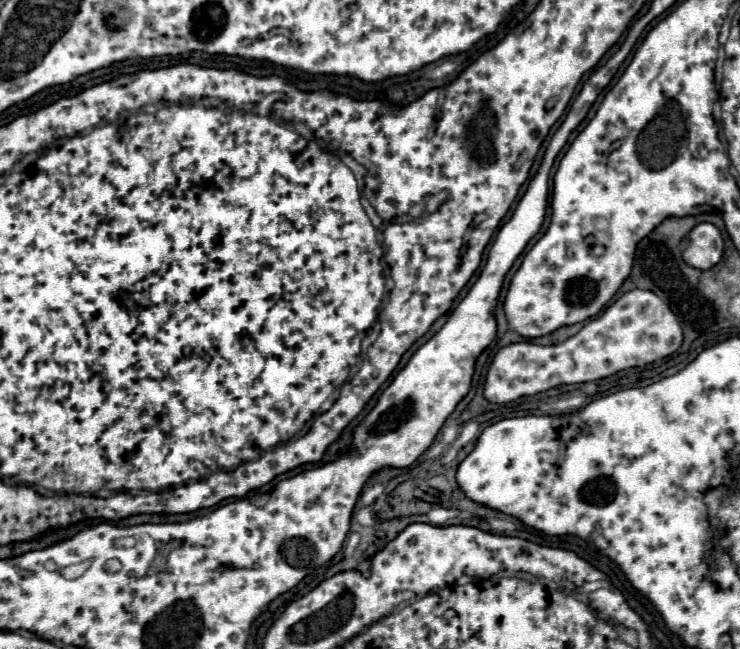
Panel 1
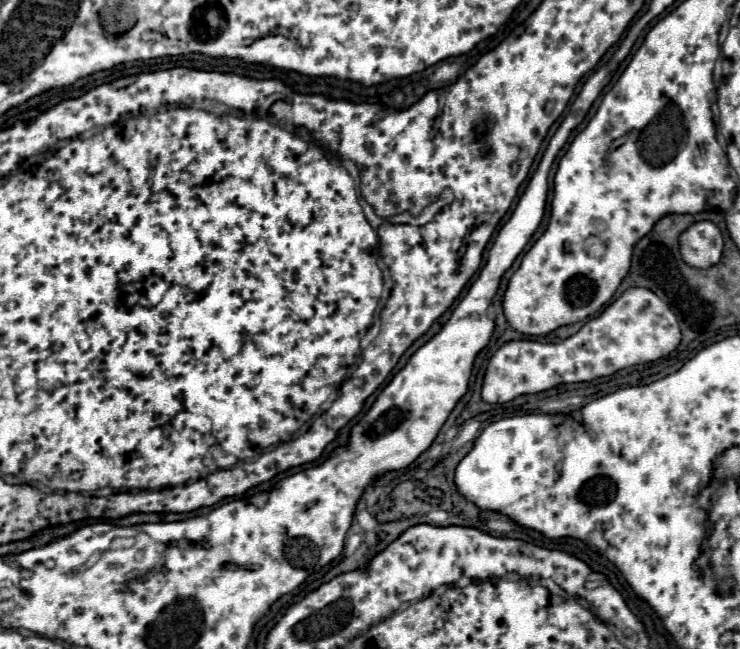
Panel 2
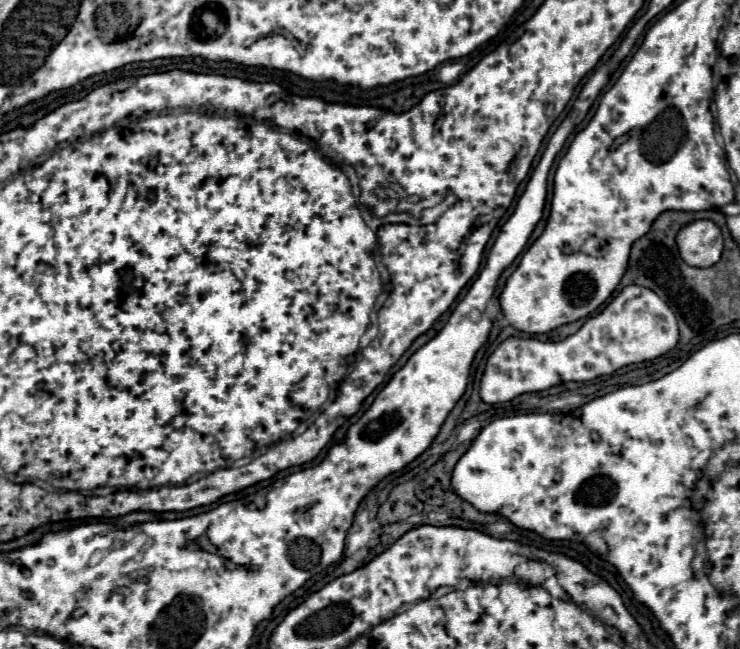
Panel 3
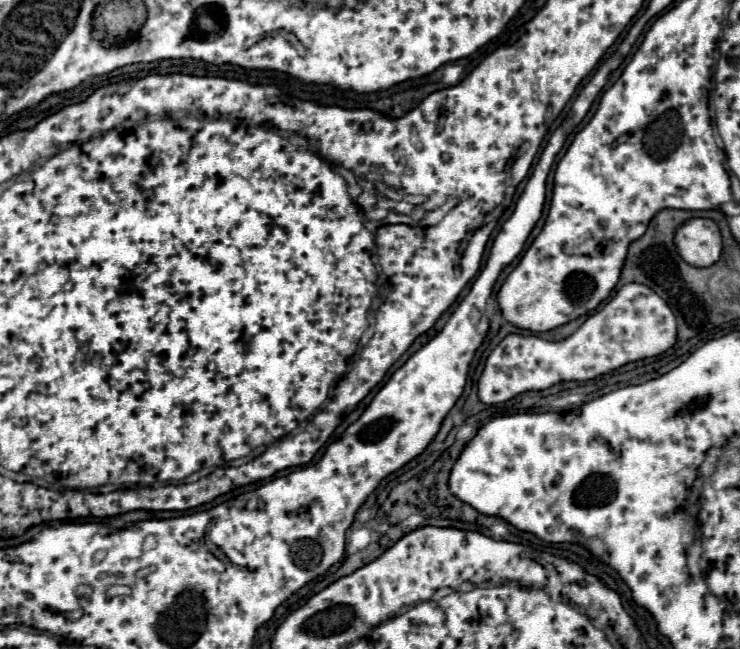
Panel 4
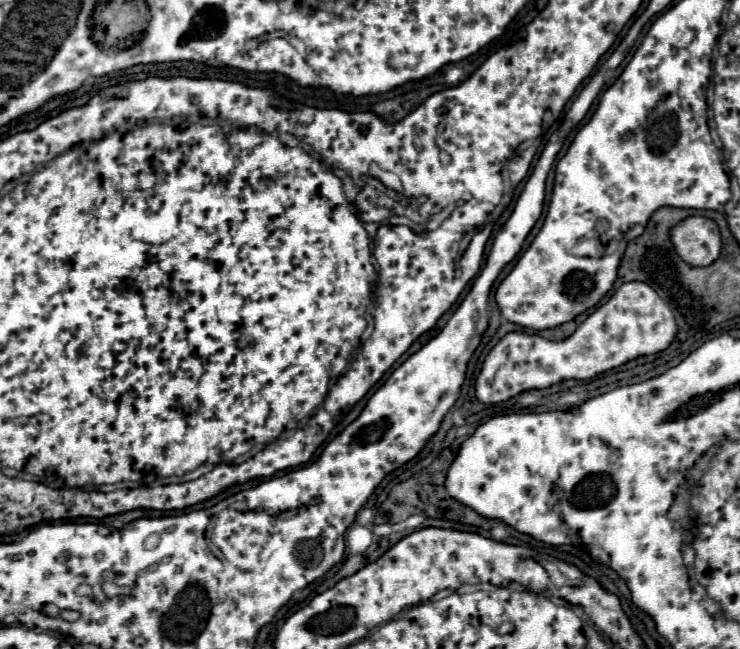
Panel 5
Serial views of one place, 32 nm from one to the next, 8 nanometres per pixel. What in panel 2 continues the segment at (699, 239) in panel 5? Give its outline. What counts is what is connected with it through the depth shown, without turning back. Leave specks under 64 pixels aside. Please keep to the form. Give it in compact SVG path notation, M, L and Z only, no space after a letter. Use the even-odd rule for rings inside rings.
M696 222L680 236L680 254L688 266L710 268L720 262L722 234L712 222Z

